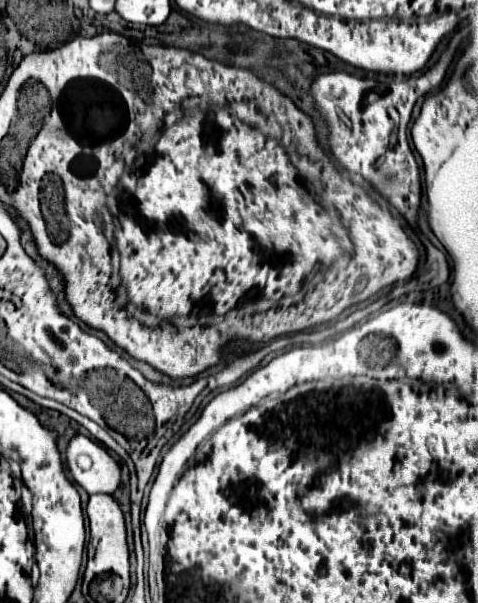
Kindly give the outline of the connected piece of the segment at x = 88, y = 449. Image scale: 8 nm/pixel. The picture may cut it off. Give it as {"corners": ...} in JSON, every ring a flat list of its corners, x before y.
{"corners":[[85,435,71,439,67,447,69,471,89,495,107,493,113,495,121,485,121,467,107,453,107,449]]}

